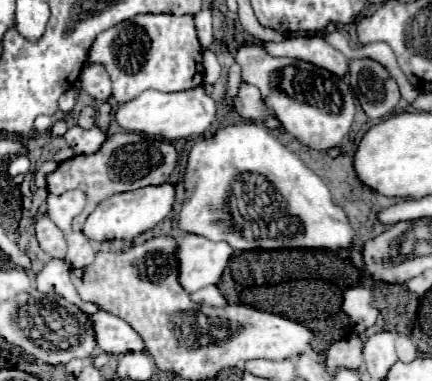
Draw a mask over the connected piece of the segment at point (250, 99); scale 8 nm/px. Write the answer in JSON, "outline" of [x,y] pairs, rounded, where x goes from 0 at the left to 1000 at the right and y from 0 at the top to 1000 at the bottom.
{"outline":[[[558,220],[553,231],[553,252],[544,262],[544,283],[553,289],[563,315],[586,315],[586,320],[604,320],[618,336],[637,336],[646,331],[637,299],[627,299],[627,289],[613,278],[613,268],[600,257],[600,241],[590,236],[590,226],[576,220]]]}

